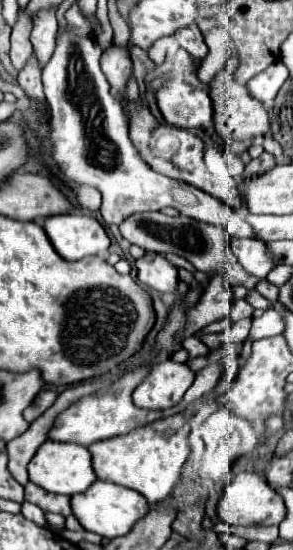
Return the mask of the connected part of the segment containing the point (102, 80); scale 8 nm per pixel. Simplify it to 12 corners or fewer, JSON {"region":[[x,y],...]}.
{"region":[[68,28],[42,70],[50,154],[102,218],[176,208],[252,238],[226,204],[154,172]]}

